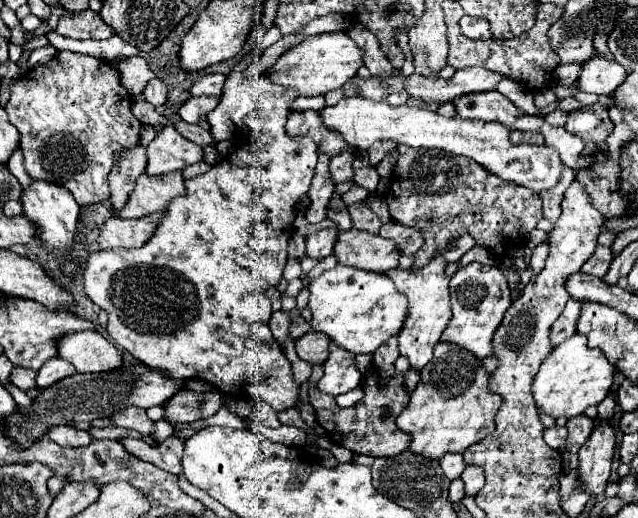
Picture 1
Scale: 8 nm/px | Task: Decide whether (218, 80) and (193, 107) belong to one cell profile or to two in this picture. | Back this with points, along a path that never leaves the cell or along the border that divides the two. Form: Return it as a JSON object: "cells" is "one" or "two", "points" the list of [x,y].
{"cells":"two","points":[[190,96],[211,96],[220,98]]}

